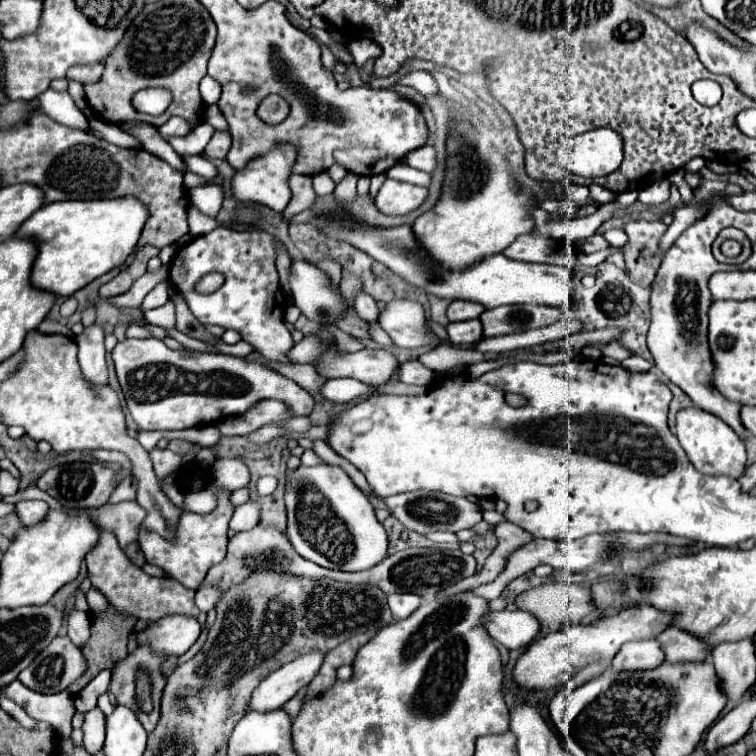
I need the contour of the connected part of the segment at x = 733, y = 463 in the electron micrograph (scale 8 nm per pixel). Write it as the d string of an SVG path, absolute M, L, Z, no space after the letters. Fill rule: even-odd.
M682 408L676 412L676 438L690 462L704 474L726 474L730 478L738 478L746 468L746 446L744 440L732 432L732 428L720 420L718 416L702 410L702 408Z

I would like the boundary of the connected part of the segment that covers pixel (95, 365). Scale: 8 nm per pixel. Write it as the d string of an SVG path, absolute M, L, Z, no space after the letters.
M102 324L86 326L82 334L76 336L78 362L82 374L92 384L108 384L106 360L104 360L104 328Z

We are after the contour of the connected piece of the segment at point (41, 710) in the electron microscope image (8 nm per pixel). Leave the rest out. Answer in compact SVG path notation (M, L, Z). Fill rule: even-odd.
M14 680L6 688L6 696L12 698L16 704L20 704L30 718L48 722L62 736L70 736L70 722L74 716L74 698L70 696L70 692L40 694Z

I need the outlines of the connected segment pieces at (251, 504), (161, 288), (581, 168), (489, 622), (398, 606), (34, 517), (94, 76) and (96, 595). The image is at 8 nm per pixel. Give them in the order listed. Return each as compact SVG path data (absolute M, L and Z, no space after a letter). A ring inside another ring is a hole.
M248 500L248 502L244 502L242 506L236 508L236 512L232 516L232 522L230 522L230 528L234 532L244 532L244 530L254 528L258 522L260 522L258 502L256 500Z
M162 282L152 292L148 292L148 296L142 302L142 310L146 310L146 308L160 308L166 302L168 302L168 294L166 294L166 284Z
M610 128L568 138L556 152L556 160L562 168L584 178L608 176L620 166L622 156L622 136Z
M524 610L490 612L484 626L488 634L500 644L504 644L508 650L528 646L540 632L538 620L534 620L534 616Z
M390 594L388 596L388 606L394 614L394 620L408 618L420 604L422 604L422 596L418 594Z
M40 500L18 502L16 508L18 508L18 518L24 522L24 526L40 524L48 516L48 504L46 502L40 502Z
M82 64L82 66L70 68L68 78L70 80L76 80L80 84L94 84L94 82L98 82L102 78L102 72L104 72L104 66L102 64Z
M94 586L88 592L88 606L90 606L90 612L100 612L106 608L106 598Z

